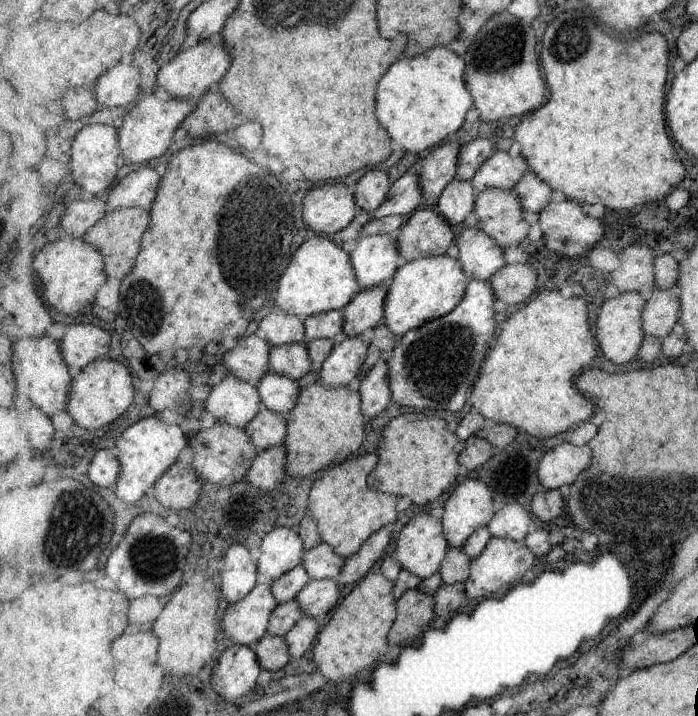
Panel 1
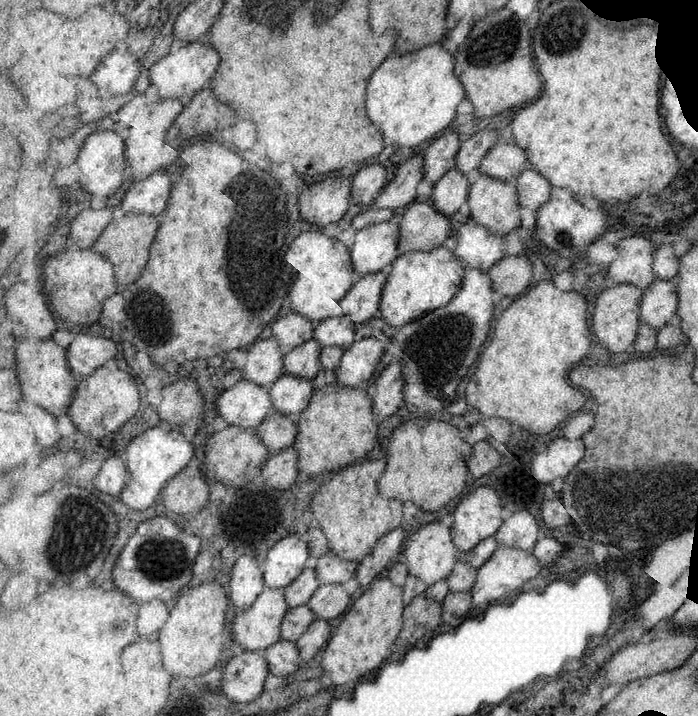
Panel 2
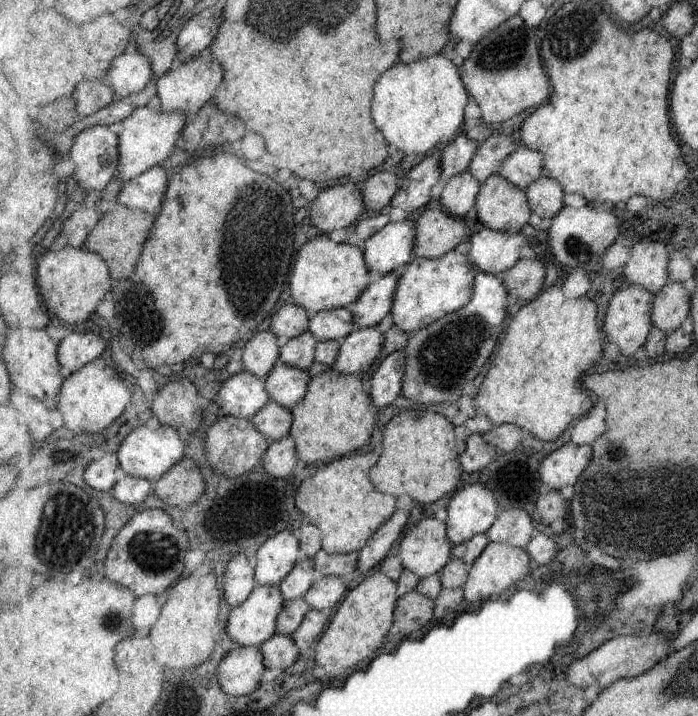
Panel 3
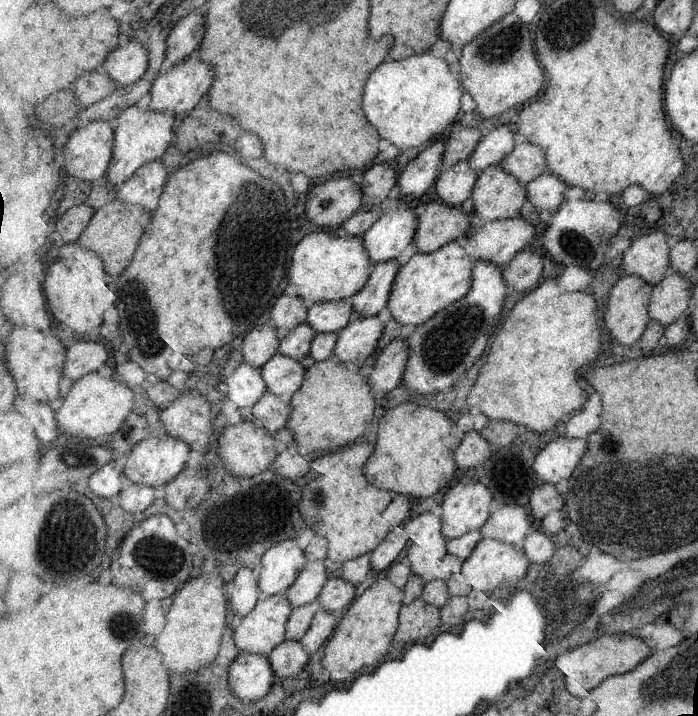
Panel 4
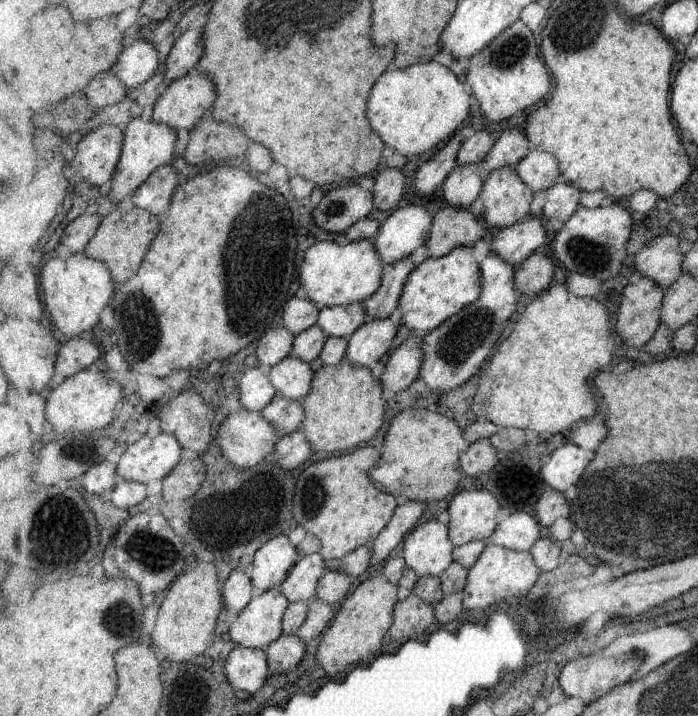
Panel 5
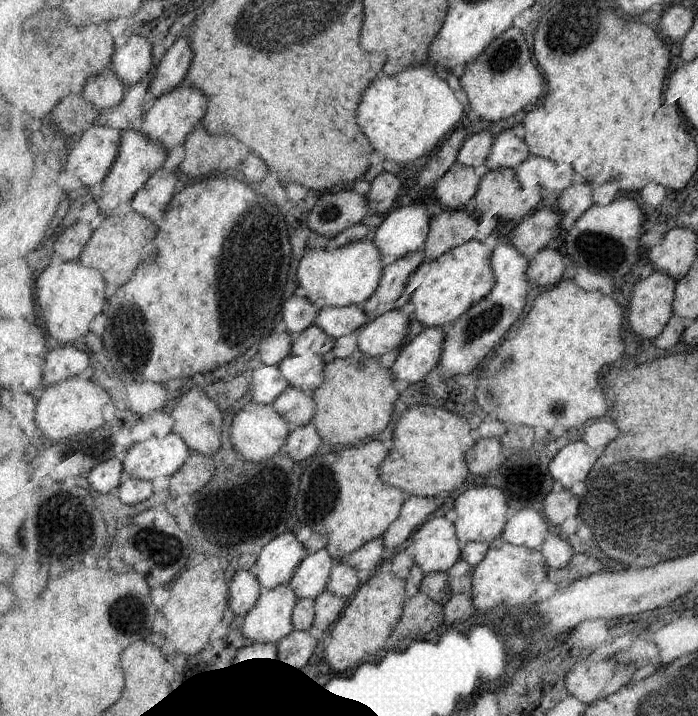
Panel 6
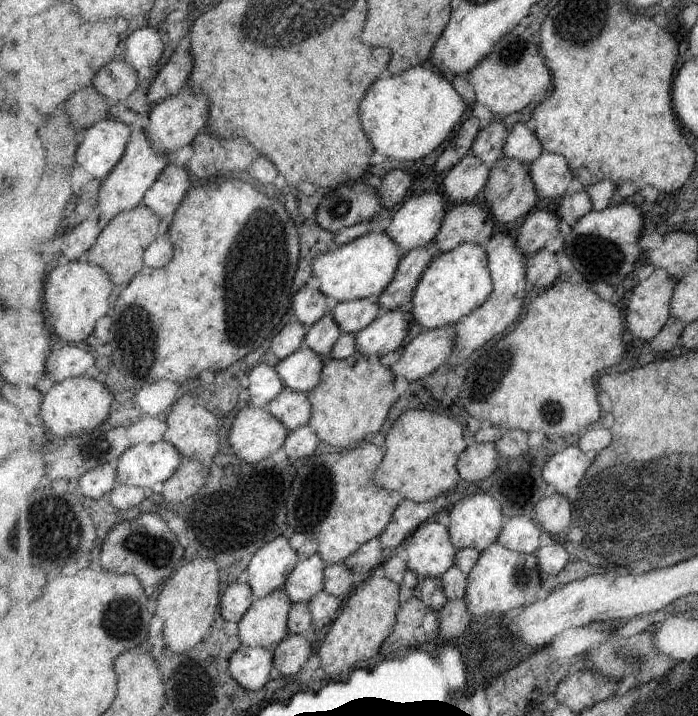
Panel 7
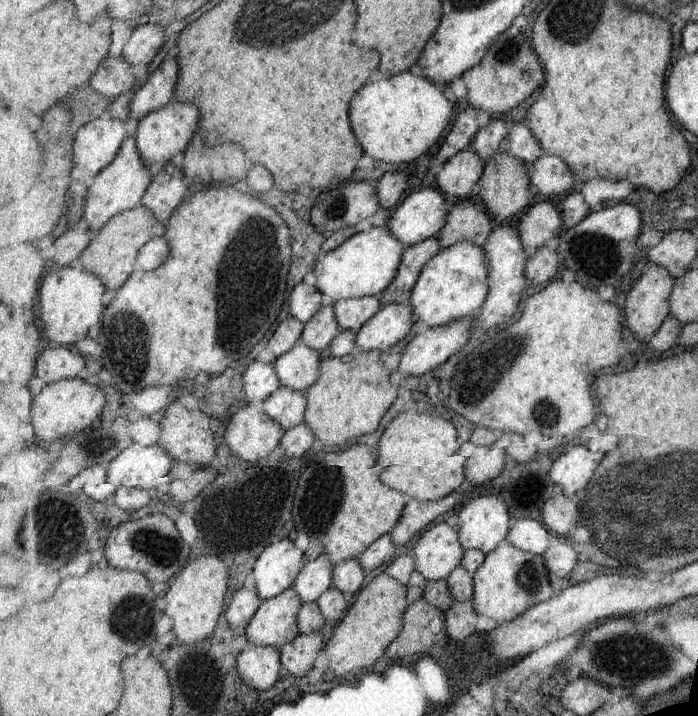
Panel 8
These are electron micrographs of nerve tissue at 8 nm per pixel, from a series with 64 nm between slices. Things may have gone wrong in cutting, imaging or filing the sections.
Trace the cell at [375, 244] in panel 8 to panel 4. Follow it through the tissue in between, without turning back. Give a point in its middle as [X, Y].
[326, 268]

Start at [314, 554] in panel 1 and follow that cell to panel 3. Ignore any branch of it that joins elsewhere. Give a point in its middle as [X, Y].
[347, 566]

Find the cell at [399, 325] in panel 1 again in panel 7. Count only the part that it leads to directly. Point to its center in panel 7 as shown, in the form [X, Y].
[459, 281]

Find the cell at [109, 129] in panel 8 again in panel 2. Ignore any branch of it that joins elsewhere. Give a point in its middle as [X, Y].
[103, 161]

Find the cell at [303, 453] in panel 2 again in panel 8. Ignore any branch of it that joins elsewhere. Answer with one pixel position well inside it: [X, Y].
[354, 392]

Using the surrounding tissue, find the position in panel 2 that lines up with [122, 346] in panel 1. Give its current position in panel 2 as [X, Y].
[129, 352]

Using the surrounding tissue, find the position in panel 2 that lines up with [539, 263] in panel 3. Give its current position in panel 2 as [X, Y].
[532, 257]

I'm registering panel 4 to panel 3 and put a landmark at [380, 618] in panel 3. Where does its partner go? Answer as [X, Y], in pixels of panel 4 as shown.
[386, 624]

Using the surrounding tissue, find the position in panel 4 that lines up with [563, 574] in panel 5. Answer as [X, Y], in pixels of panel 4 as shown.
[557, 568]

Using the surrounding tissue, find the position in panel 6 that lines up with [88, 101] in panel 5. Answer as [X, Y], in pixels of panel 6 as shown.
[81, 105]

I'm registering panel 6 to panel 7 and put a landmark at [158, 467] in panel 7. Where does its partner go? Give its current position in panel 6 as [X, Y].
[165, 463]

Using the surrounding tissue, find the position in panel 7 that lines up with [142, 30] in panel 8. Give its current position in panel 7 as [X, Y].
[149, 30]

